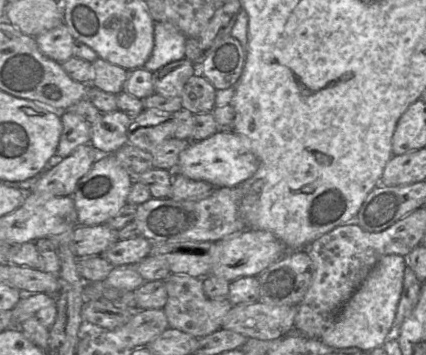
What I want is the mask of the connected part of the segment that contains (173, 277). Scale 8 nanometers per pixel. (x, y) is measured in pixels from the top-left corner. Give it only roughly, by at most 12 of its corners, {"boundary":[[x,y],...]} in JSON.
{"boundary":[[170,274],[169,328],[196,338],[221,329],[233,307],[210,299],[202,278]]}

